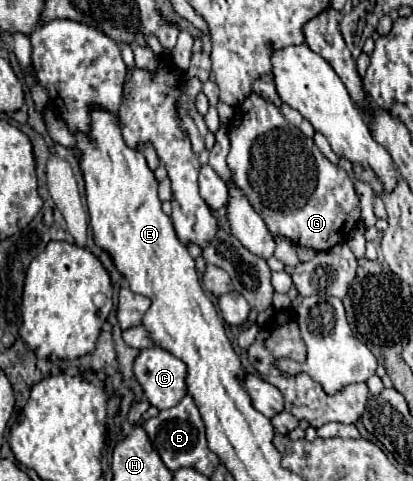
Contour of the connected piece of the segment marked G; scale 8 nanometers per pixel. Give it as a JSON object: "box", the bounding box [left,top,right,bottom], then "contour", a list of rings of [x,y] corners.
{"box":[228,93,360,251],"contour":[[[256,93],[248,95],[242,105],[236,107],[234,119],[230,123],[228,167],[232,169],[240,189],[246,193],[250,205],[262,215],[268,231],[272,235],[286,237],[296,245],[314,251],[326,251],[332,245],[344,243],[360,221],[360,199],[350,175],[342,167],[328,161],[312,139],[308,139],[298,127],[284,119],[276,105],[264,101]]]}

